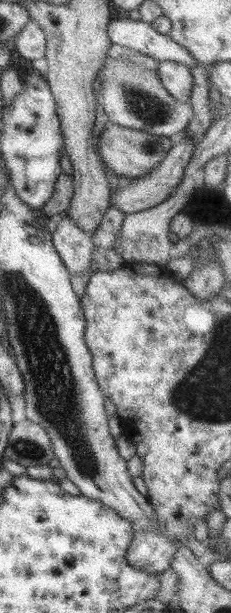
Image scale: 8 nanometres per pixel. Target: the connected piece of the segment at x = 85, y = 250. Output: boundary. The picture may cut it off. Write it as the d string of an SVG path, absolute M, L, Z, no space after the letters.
M68 213L58 223L52 239L54 249L71 275L82 274L90 269L95 248L93 234L77 226Z

